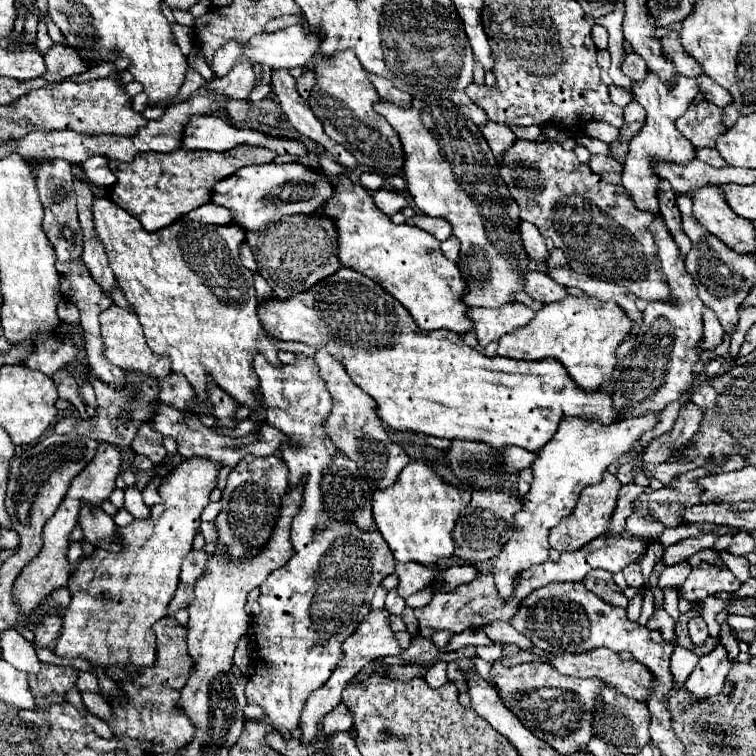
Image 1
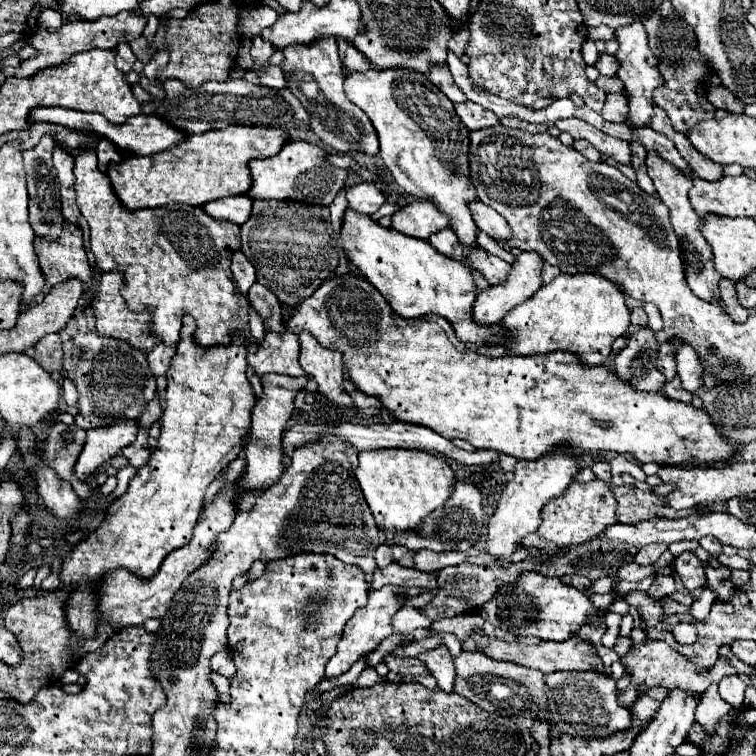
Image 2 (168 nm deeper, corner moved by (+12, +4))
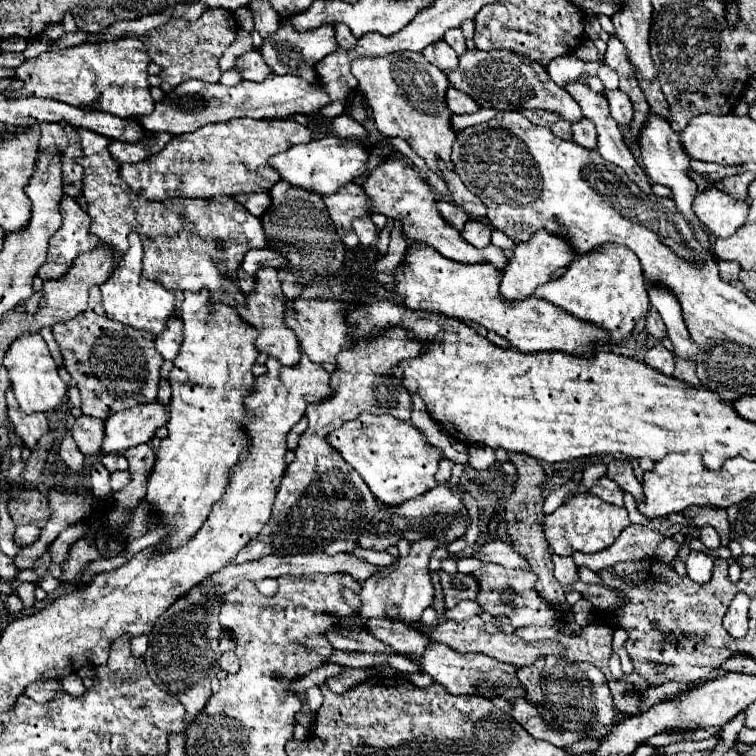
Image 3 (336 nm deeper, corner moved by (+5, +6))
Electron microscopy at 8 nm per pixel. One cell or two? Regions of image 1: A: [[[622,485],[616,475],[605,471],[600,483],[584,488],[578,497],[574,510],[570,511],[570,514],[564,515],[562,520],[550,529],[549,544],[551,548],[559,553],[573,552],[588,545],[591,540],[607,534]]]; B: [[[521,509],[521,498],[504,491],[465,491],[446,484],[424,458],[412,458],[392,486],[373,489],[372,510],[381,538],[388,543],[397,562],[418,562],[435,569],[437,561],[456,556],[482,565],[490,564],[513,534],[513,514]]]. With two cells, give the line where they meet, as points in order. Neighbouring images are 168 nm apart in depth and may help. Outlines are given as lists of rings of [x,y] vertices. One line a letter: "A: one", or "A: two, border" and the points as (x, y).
A: one
B: two, border (472, 491), (470, 501), (457, 515), (451, 530), (453, 554)

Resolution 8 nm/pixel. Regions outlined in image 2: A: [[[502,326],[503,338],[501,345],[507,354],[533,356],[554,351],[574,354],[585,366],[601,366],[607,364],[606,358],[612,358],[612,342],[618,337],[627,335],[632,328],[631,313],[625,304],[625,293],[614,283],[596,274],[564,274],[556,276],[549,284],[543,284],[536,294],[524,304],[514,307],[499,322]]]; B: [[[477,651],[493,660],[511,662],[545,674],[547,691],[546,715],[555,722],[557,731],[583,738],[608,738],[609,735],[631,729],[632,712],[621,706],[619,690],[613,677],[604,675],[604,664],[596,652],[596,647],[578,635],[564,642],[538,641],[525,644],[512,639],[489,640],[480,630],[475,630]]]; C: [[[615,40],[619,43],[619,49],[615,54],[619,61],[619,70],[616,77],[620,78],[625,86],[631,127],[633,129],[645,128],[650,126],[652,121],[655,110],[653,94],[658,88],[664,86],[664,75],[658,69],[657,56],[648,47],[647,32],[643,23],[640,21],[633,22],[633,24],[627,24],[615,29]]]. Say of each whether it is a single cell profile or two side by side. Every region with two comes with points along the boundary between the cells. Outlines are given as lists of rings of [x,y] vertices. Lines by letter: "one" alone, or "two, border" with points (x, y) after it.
A: one
B: two, border (545, 675), (553, 671), (590, 671), (604, 675)
C: one

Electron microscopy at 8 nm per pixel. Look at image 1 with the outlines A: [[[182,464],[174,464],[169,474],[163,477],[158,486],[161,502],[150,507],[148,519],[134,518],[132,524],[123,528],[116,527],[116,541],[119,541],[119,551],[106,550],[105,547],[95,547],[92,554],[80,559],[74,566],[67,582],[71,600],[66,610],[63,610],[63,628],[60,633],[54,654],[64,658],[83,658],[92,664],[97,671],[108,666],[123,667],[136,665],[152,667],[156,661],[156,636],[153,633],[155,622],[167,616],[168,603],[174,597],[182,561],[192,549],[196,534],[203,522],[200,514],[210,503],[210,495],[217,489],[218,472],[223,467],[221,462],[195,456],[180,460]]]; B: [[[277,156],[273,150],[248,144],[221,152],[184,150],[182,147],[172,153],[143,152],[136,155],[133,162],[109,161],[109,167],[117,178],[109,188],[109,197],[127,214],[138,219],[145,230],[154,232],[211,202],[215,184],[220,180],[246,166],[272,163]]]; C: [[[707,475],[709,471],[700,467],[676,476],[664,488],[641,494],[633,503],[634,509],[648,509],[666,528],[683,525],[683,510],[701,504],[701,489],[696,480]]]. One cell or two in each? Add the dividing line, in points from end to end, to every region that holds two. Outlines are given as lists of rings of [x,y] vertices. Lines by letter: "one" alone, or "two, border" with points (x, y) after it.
A: one
B: one
C: one

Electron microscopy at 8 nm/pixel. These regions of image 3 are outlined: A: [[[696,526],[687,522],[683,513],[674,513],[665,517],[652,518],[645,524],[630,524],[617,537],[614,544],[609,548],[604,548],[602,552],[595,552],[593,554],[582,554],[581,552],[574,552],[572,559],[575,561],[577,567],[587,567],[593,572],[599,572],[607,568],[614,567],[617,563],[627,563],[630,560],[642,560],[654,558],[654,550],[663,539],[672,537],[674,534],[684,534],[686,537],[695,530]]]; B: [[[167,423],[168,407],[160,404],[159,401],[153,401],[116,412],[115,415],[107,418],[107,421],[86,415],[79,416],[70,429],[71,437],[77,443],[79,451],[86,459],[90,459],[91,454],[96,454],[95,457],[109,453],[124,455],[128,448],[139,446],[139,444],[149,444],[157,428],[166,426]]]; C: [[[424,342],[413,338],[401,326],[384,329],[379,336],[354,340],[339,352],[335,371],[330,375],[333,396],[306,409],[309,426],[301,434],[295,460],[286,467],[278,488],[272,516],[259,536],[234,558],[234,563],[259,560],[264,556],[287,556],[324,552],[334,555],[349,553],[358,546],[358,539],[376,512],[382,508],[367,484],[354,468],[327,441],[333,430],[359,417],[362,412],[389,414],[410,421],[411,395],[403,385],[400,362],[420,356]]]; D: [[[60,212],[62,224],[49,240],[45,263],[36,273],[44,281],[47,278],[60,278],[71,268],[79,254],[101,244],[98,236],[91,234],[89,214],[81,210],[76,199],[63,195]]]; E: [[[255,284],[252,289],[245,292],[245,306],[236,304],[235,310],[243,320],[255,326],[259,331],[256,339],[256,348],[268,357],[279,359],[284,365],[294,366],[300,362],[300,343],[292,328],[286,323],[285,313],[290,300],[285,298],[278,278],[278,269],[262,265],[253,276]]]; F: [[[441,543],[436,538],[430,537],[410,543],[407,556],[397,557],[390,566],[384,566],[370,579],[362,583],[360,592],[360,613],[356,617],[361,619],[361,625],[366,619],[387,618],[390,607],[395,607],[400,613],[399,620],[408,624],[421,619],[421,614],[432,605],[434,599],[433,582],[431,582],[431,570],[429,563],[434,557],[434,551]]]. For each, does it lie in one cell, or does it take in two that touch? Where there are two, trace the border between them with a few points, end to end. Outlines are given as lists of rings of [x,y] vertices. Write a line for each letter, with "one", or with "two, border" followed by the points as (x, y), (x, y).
A: one
B: two, border (104, 421), (103, 437), (100, 453)
C: one
D: one
E: one
F: one

